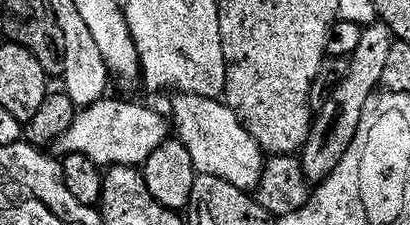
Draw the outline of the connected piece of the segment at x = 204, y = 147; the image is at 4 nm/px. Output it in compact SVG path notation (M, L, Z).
M178 92L176 96L171 125L183 147L187 147L198 174L227 179L227 183L246 191L256 190L261 172L265 170L266 158L253 136L241 126L241 120L229 110L228 104L221 99L190 93Z

